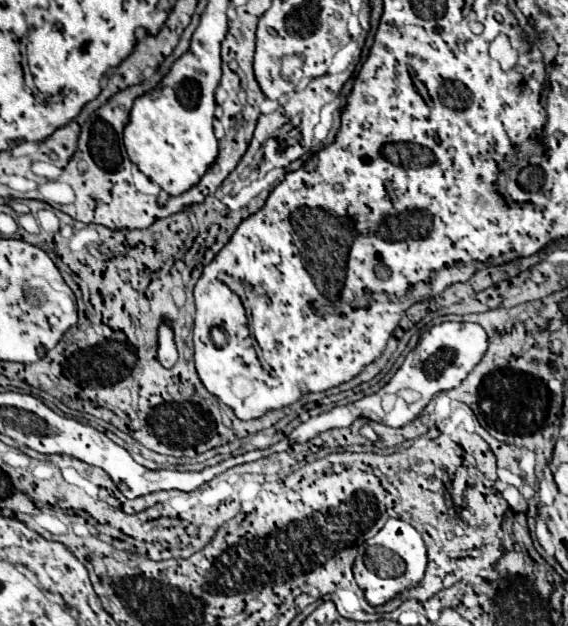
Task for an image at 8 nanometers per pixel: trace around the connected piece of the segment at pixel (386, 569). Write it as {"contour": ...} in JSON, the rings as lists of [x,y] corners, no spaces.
{"contour":[[[391,518],[383,530],[359,546],[359,554],[353,564],[353,576],[371,606],[381,606],[393,600],[397,594],[419,586],[427,568],[427,548],[421,534],[407,522]]]}

